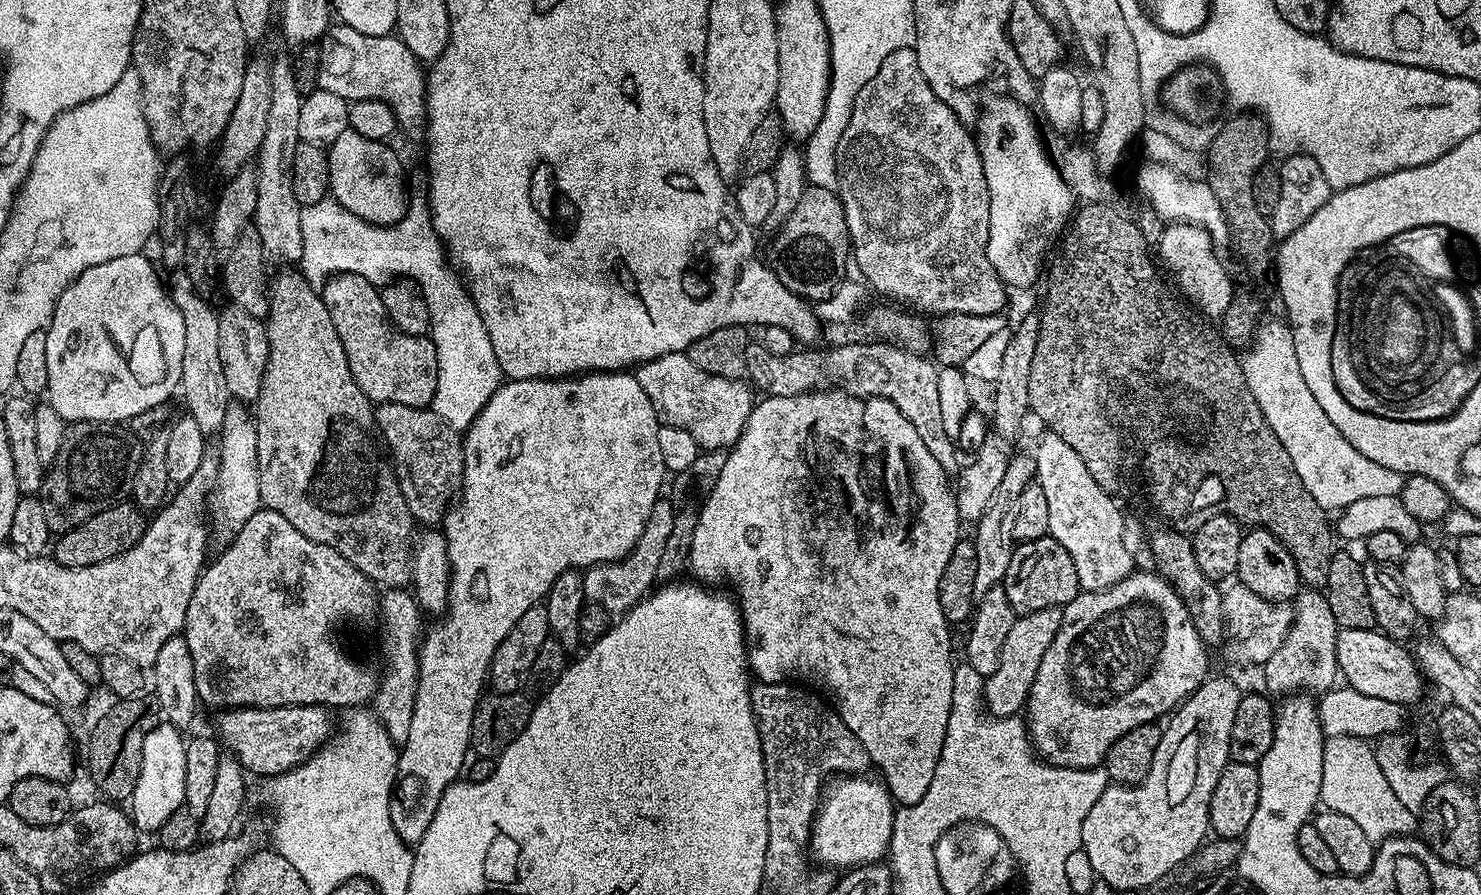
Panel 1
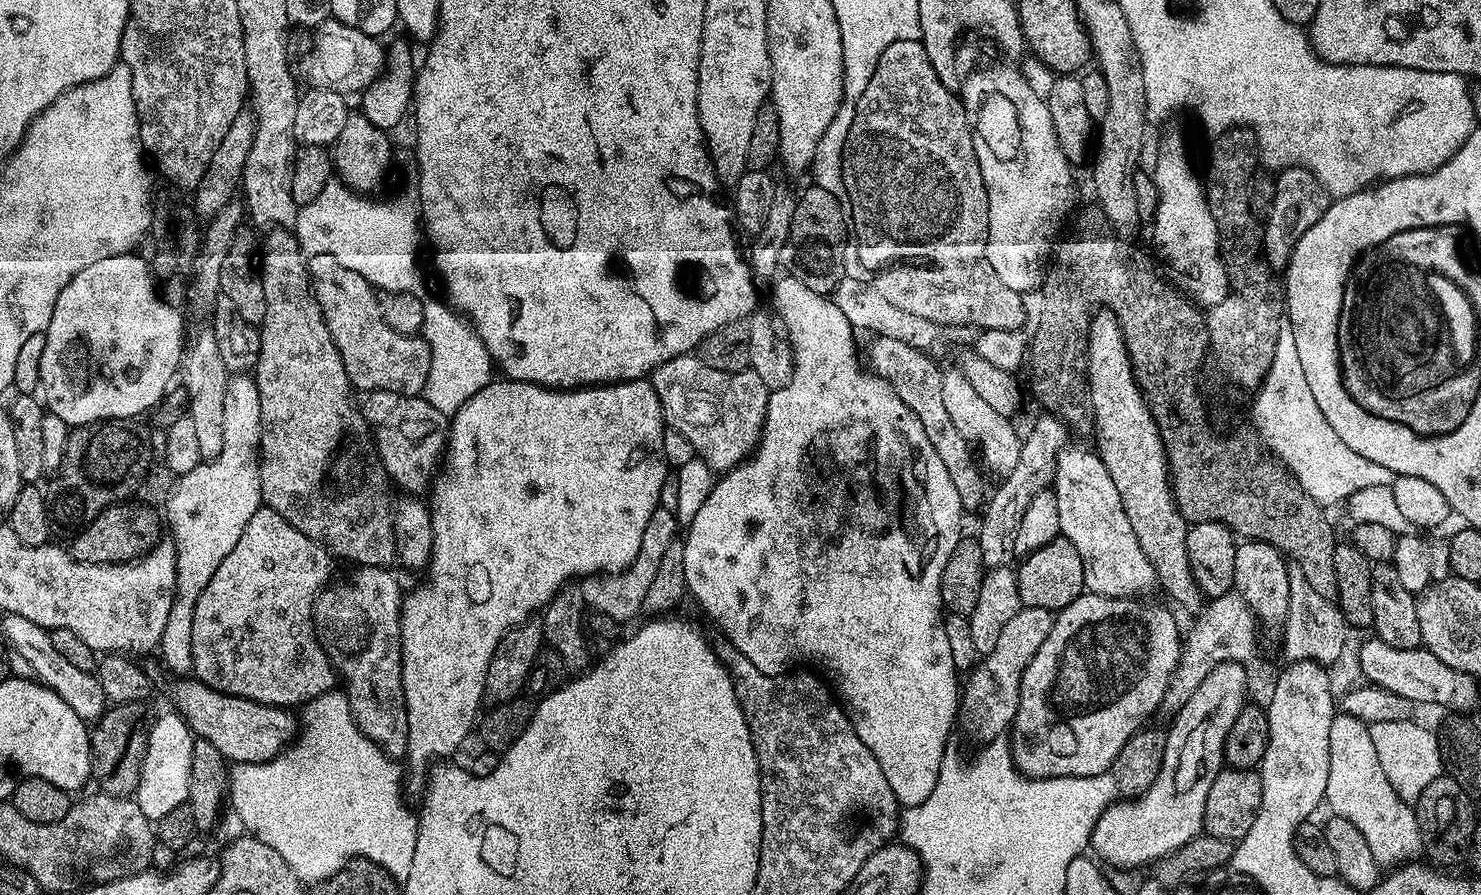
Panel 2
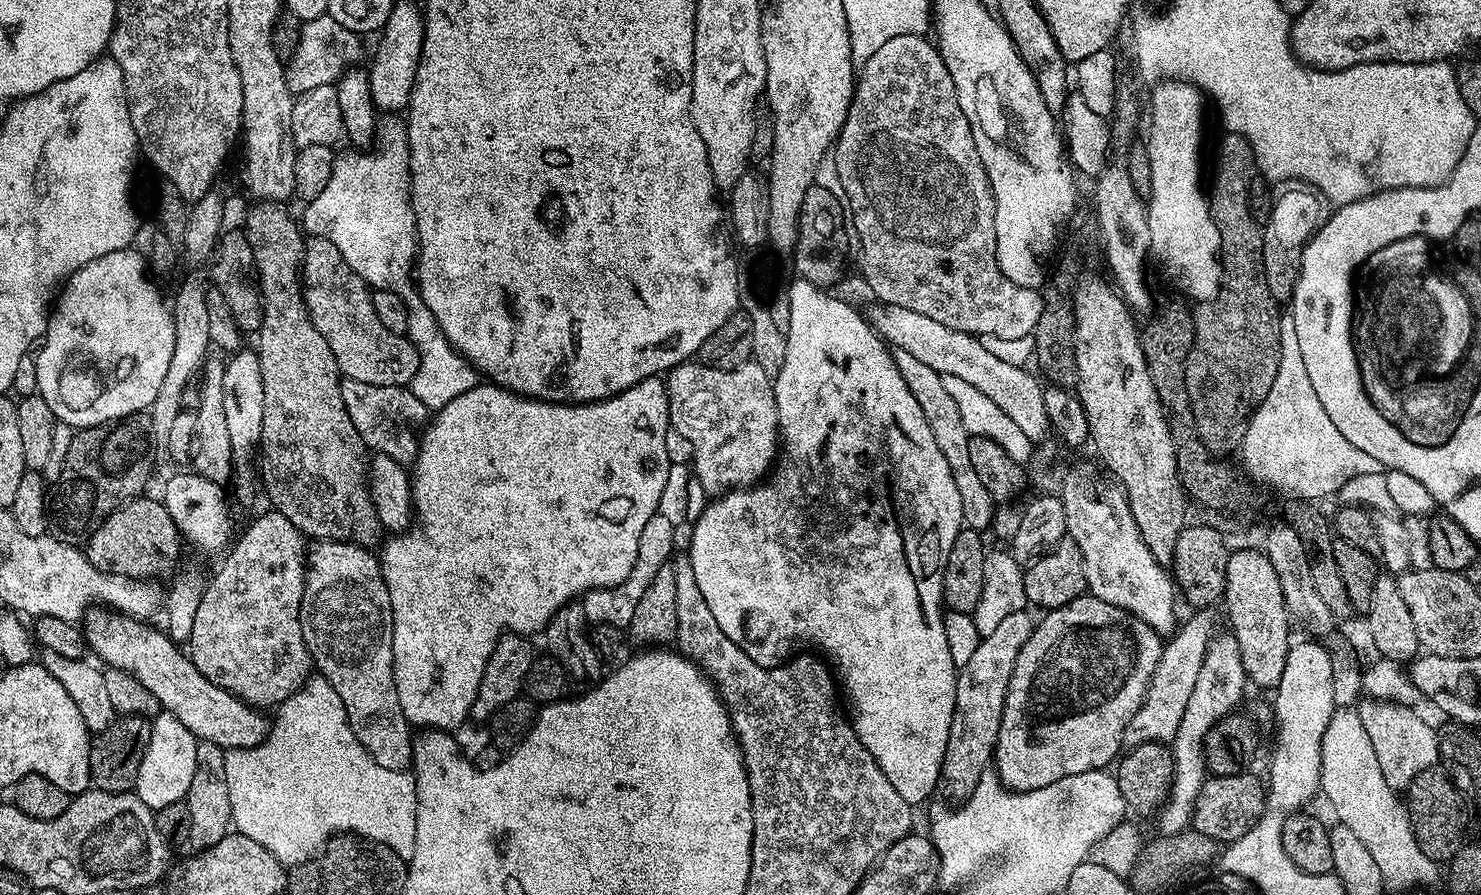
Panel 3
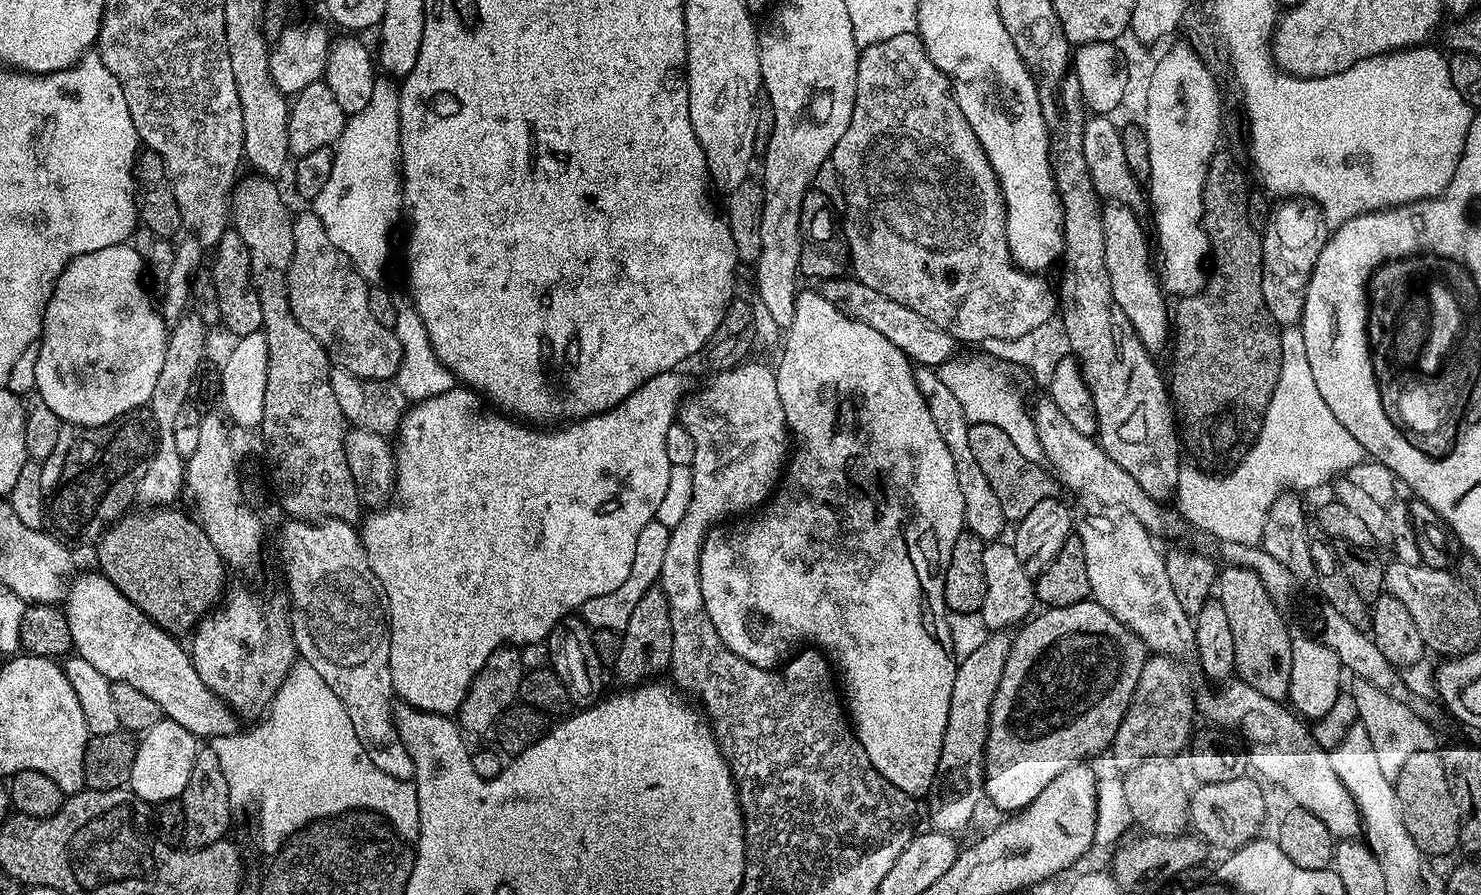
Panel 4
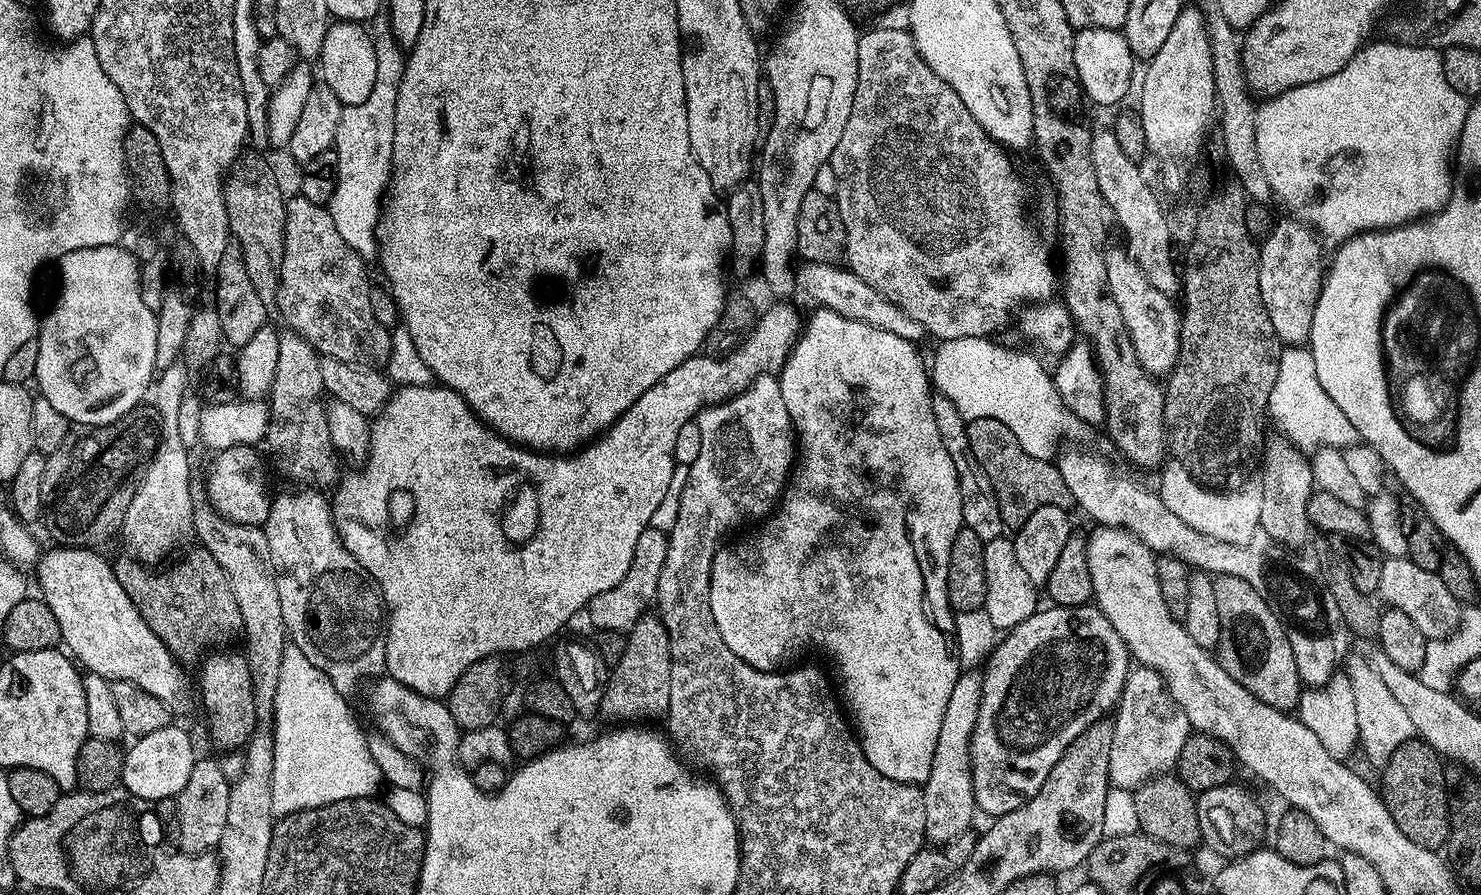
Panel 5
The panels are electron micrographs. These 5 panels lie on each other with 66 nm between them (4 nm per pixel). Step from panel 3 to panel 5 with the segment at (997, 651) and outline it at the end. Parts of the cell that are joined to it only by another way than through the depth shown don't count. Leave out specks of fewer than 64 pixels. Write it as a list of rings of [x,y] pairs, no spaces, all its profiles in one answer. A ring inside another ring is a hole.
[[[976,670],[961,671],[954,682],[950,702],[946,702],[946,715],[938,729],[938,747],[934,750],[934,762],[930,762],[930,778],[922,785],[926,806],[927,843],[932,846],[948,844],[973,826],[972,819],[978,816],[972,781],[972,755],[970,742],[974,726],[978,722],[978,706],[982,702],[983,675]]]

